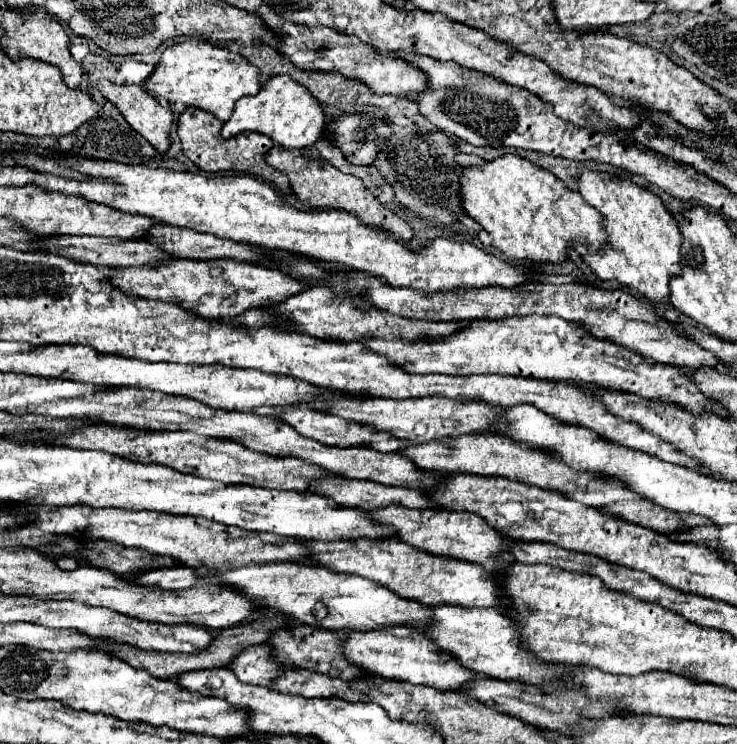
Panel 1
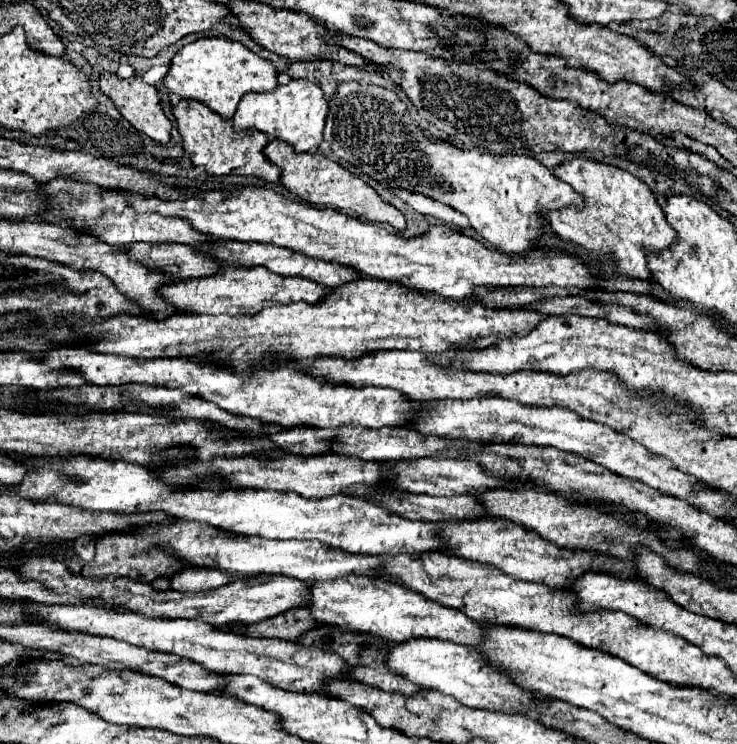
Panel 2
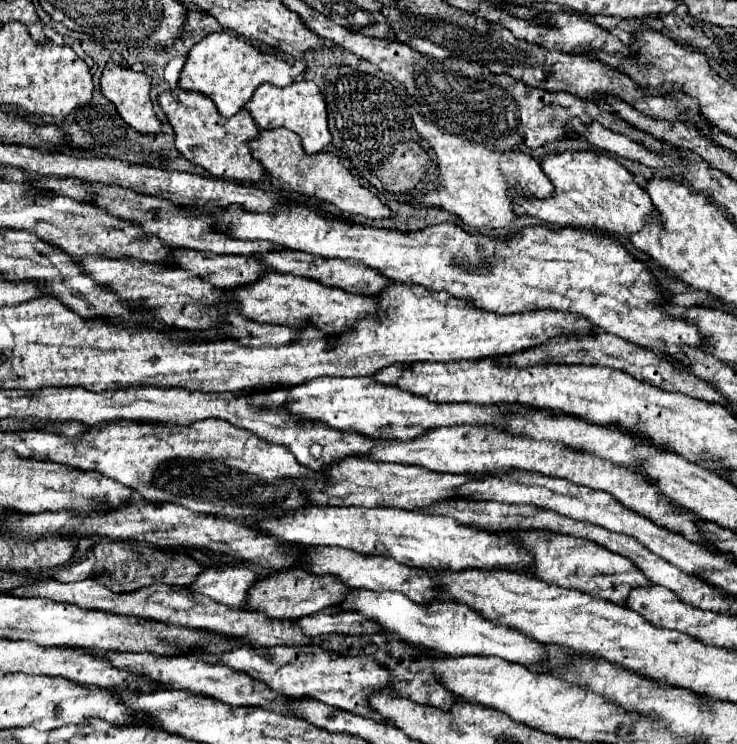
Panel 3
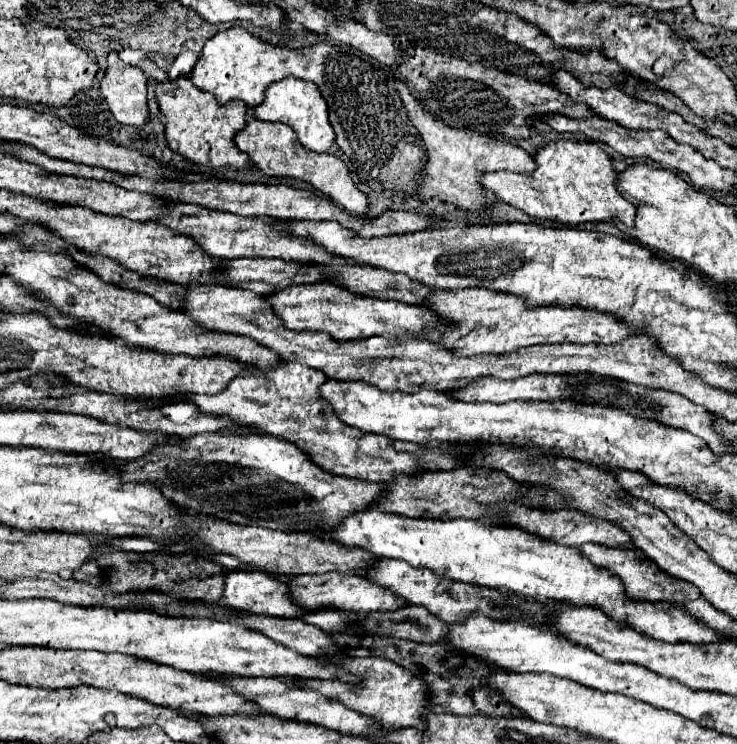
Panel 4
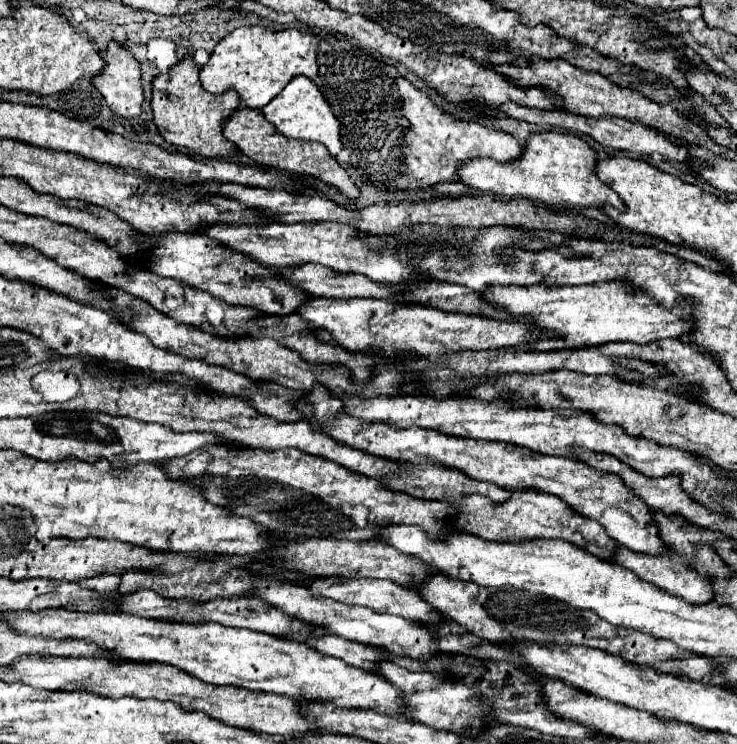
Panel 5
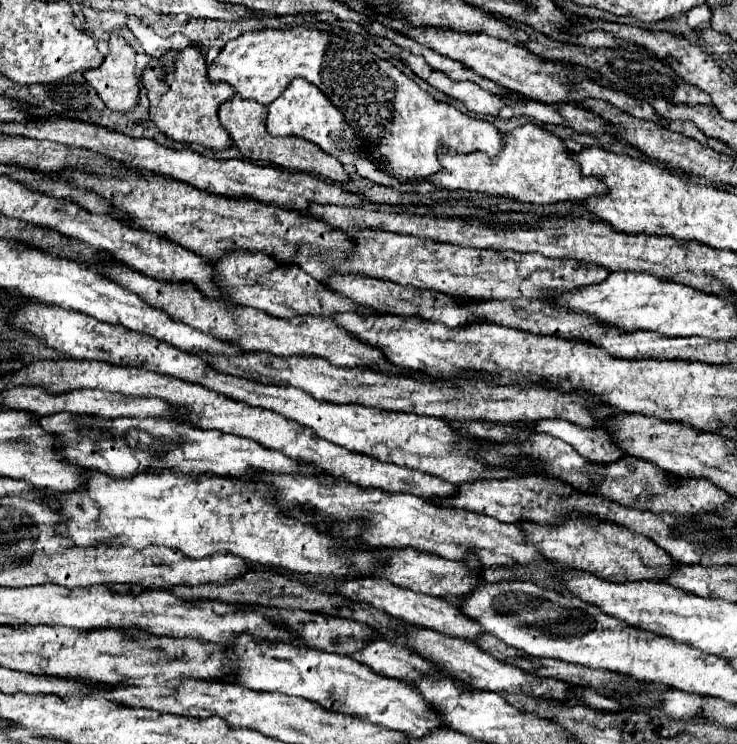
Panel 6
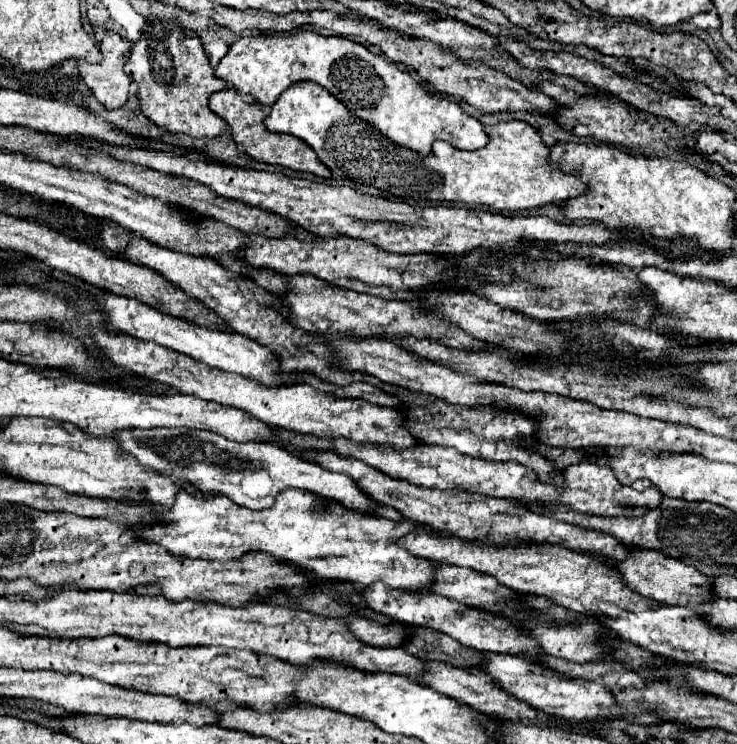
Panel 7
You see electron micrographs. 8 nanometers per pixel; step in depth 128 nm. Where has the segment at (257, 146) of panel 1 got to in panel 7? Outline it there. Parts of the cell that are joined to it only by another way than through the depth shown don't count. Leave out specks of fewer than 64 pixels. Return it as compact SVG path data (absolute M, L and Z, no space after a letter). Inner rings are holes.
M148 18L148 28L140 40L132 44L132 54L124 70L130 72L138 84L142 114L156 126L172 134L190 134L194 138L214 138L222 134L226 122L208 108L208 98L216 90L224 90L226 82L214 74L198 36L186 36L184 30L164 28L164 22Z

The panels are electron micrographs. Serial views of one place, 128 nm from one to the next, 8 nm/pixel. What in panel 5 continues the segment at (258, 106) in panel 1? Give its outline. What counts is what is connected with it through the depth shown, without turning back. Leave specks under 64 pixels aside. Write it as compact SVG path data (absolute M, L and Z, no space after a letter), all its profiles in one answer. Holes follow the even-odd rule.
M296 76L294 80L290 80L284 92L280 92L280 96L268 102L268 106L264 106L262 112L268 118L268 122L276 128L276 132L280 132L286 138L320 142L328 148L332 156L338 156L344 148L340 140L340 120L332 114L332 108L326 104L326 98L316 88L316 84L304 76Z

